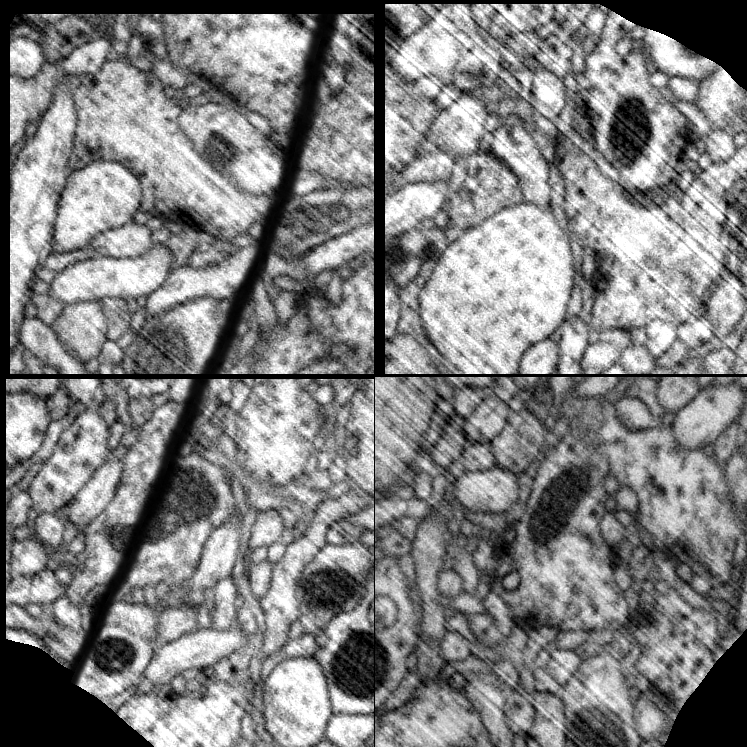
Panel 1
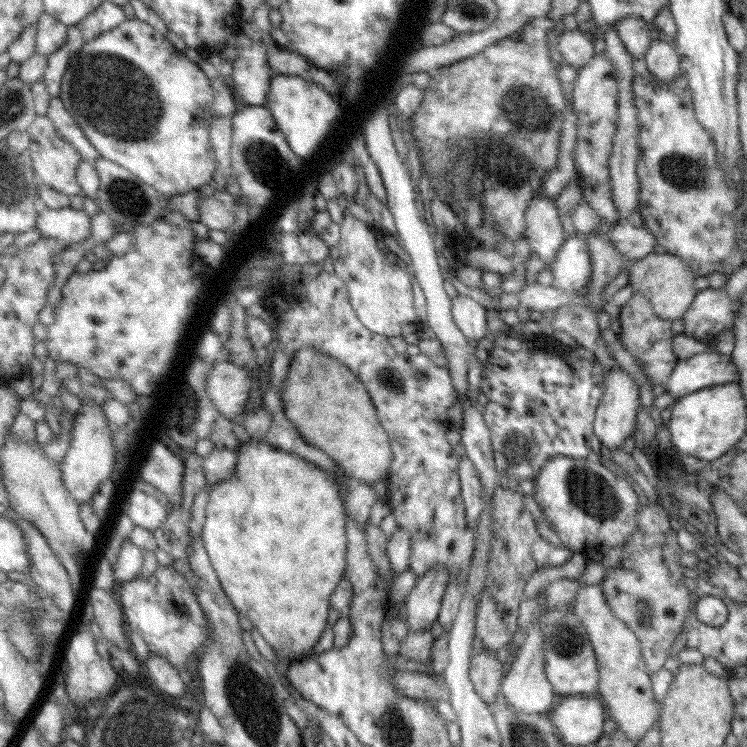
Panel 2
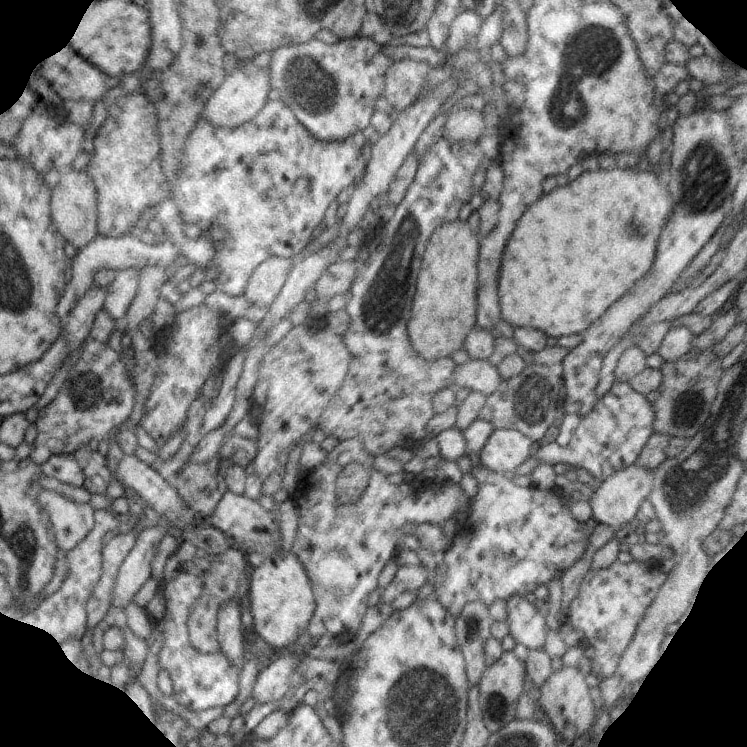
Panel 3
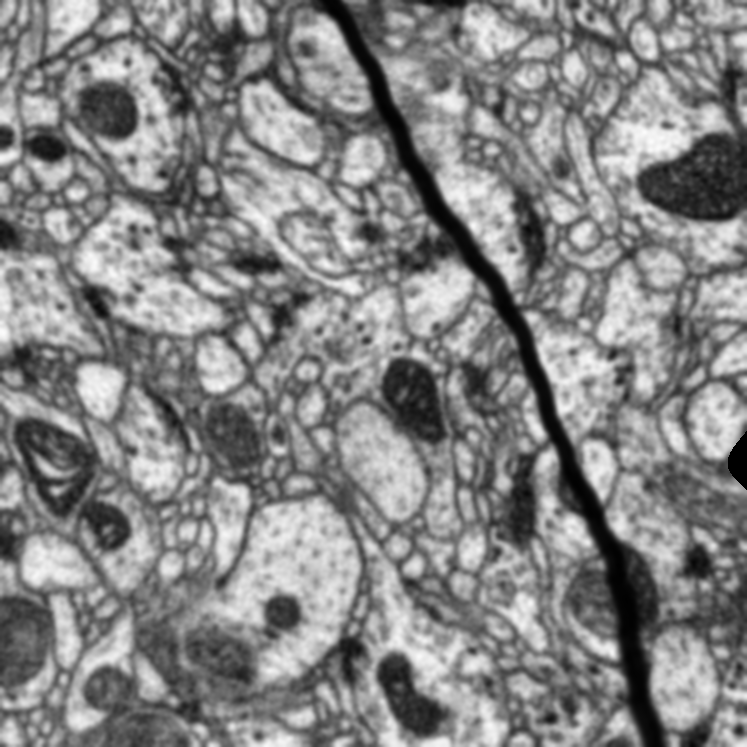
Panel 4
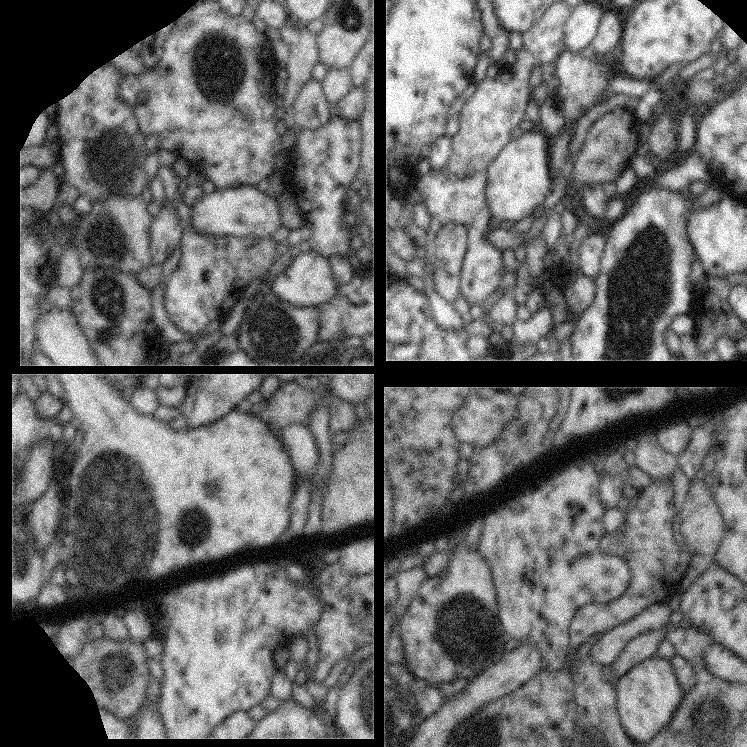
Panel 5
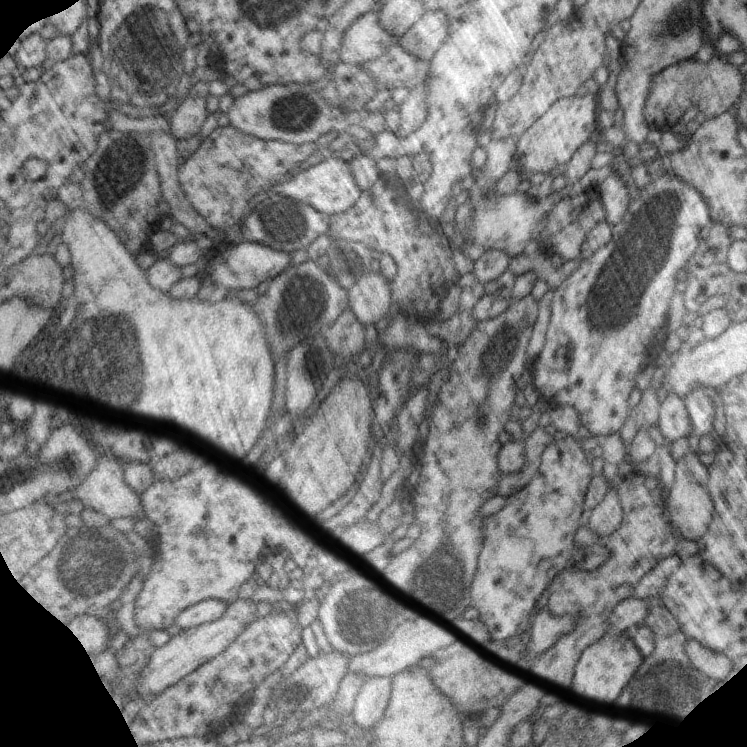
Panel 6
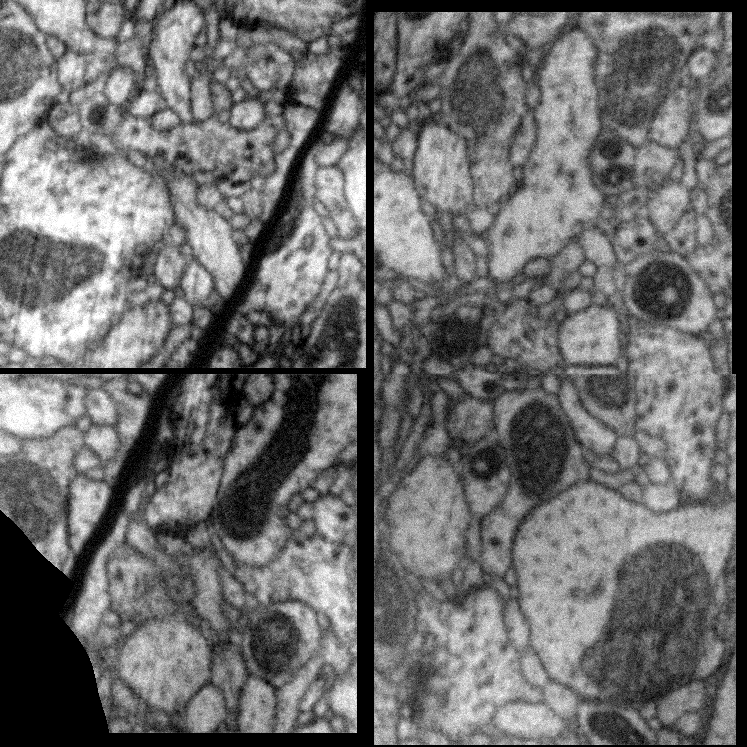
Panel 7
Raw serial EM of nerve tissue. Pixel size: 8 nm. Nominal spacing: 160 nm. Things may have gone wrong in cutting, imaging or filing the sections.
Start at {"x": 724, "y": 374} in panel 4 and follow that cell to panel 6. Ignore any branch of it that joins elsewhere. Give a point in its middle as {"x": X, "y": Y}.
{"x": 716, "y": 665}

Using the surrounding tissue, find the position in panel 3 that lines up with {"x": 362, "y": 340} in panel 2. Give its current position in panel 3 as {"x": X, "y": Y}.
{"x": 362, "y": 353}

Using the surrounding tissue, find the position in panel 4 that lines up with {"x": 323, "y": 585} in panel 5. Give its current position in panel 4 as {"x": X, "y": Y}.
{"x": 474, "y": 578}

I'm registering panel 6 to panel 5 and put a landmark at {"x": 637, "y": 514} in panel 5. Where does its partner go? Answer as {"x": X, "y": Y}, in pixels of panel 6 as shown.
{"x": 627, "y": 496}

